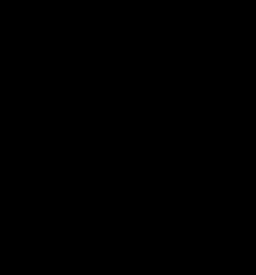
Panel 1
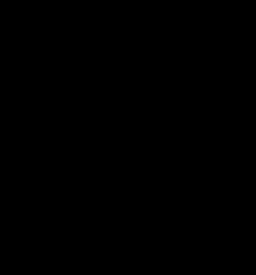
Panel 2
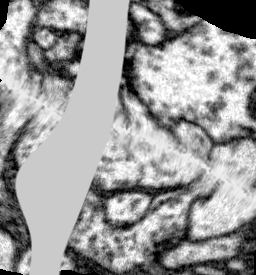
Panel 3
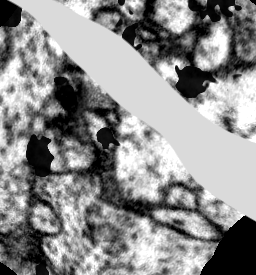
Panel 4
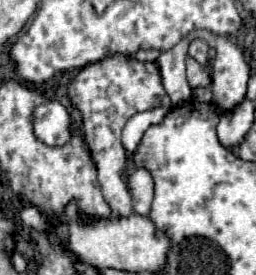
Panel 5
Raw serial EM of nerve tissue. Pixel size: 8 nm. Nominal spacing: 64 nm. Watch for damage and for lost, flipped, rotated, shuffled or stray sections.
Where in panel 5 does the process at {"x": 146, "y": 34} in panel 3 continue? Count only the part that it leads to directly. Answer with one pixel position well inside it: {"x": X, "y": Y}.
{"x": 233, "y": 126}

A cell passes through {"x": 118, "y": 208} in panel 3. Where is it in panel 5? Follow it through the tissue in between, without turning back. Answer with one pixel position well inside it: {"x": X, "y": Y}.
{"x": 52, "y": 123}

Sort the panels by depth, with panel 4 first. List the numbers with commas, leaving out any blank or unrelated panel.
4, 5, 3

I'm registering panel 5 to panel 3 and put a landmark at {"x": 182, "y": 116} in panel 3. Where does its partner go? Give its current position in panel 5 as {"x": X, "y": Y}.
{"x": 160, "y": 168}

